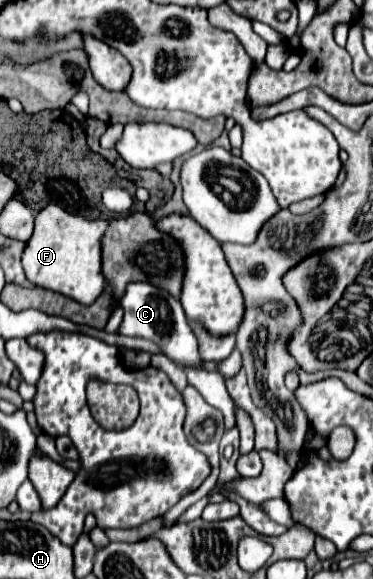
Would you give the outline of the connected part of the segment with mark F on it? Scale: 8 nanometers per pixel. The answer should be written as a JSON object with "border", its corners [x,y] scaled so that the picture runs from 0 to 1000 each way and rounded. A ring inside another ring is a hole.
{"border":[[[123,354],[97,371],[91,402],[59,437],[59,461],[75,485],[97,496],[166,506],[225,527],[252,523],[284,492],[268,447],[268,413],[284,399],[284,389],[284,382],[236,382],[225,375],[177,368],[155,354]]]}

